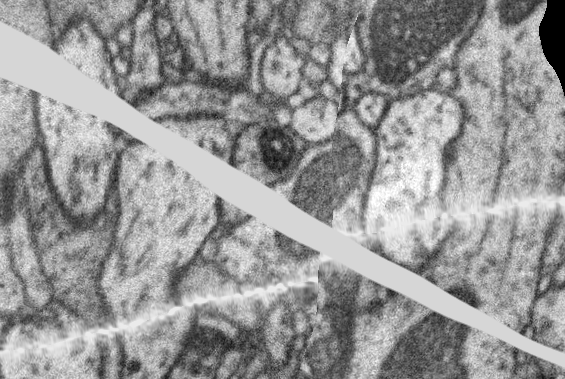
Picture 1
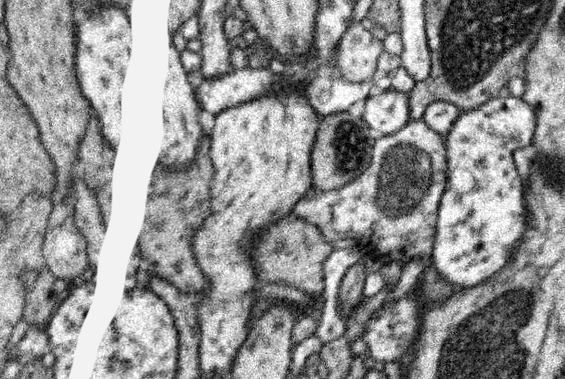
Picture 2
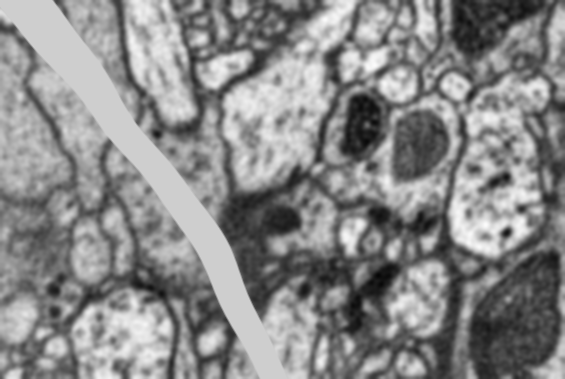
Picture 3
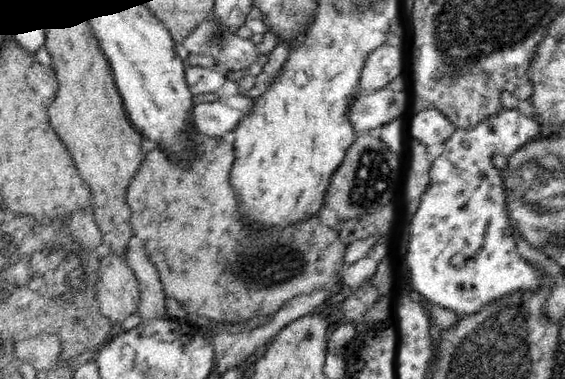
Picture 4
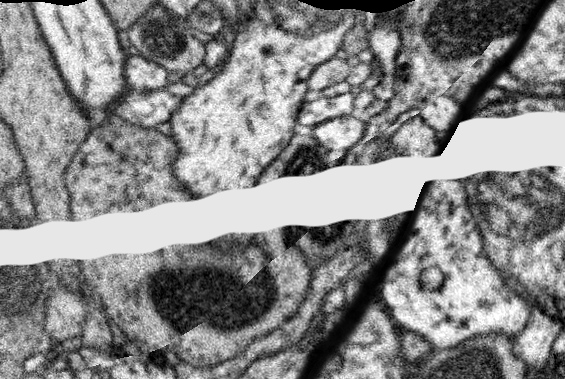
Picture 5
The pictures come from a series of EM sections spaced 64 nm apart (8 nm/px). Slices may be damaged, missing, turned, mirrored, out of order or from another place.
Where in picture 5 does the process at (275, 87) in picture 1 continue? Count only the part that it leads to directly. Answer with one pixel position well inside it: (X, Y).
(333, 72)

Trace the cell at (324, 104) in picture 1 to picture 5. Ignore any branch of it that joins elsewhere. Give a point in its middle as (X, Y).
(341, 133)

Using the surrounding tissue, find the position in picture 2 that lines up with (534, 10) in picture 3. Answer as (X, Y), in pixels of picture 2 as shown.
(524, 37)

